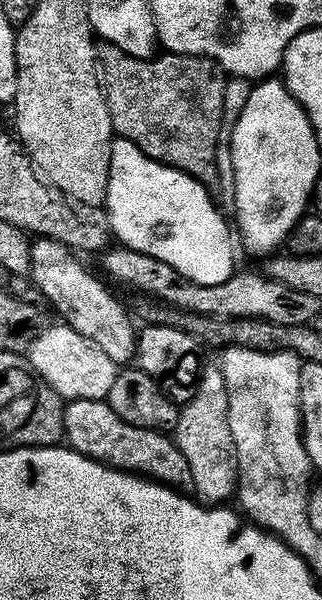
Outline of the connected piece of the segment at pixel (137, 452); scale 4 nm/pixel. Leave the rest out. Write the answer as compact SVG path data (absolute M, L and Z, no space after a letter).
M107 399L67 401L64 406L64 440L73 452L81 452L109 468L131 472L177 490L192 487L190 466L186 466L186 458L182 458L182 450L178 450L175 439L162 432L122 422L122 418L110 410Z

